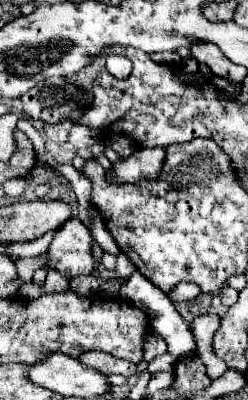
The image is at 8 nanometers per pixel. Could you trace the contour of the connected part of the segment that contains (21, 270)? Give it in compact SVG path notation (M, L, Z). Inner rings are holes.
M45 253L38 254L38 256L32 256L30 258L18 258L16 260L18 277L22 283L29 282L32 279L35 270L39 268L47 268Z

